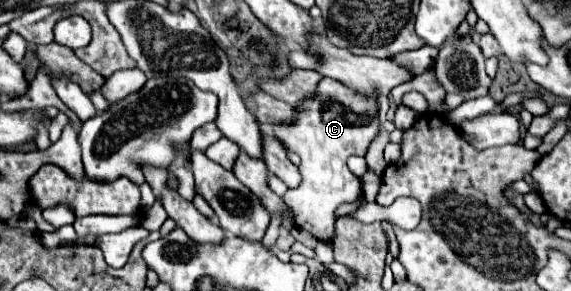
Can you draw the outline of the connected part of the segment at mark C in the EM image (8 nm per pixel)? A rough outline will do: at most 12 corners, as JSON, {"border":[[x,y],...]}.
{"border":[[325,77],[273,135],[301,157],[283,201],[297,227],[335,239],[363,203],[347,157],[377,135],[377,103]]}

